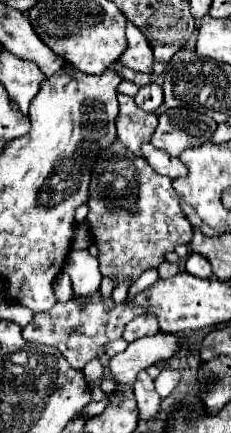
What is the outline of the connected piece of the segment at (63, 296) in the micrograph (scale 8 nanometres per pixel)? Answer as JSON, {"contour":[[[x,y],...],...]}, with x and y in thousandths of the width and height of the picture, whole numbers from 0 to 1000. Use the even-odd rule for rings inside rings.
{"contour":[[[268,628],[242,651],[234,651],[234,674],[242,674],[242,688],[251,693],[294,693],[312,688],[312,651],[303,651],[303,637],[286,628]]]}

